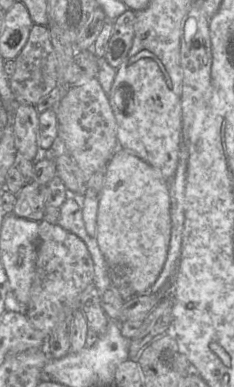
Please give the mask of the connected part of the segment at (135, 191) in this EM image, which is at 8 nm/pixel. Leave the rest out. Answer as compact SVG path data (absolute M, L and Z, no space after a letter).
M120 147L106 165L97 221L96 240L113 273L129 275L135 294L147 292L165 263L171 232L169 181L135 154Z

